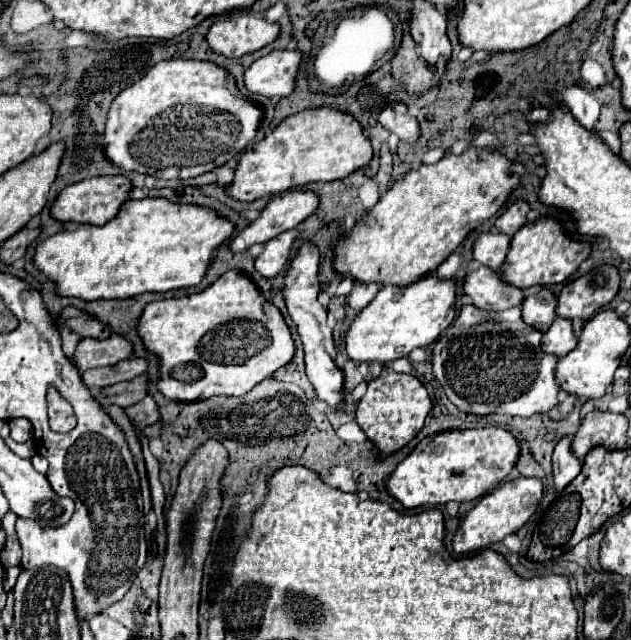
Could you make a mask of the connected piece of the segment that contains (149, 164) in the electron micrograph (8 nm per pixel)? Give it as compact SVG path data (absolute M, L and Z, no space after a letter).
M165 60L113 100L105 126L105 150L109 160L123 170L153 174L165 180L195 178L241 154L255 138L261 118L261 108L239 92L235 78L225 68L207 60Z

